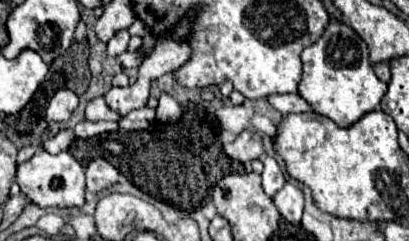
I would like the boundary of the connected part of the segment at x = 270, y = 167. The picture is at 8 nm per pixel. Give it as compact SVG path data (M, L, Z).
M264 157L264 171L262 171L262 189L268 197L274 197L274 193L286 183L282 169L278 167L274 157Z

